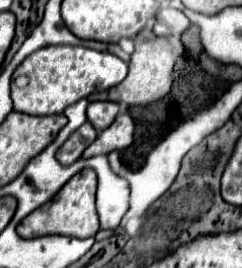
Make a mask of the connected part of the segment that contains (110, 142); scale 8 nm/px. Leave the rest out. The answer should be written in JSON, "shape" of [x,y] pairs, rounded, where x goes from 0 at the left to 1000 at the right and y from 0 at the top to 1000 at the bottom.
{"shape":[[[496,422],[455,474],[438,474],[397,526],[347,563],[339,593],[372,593],[397,578],[446,578],[479,556],[521,556],[554,519],[554,444],[529,422]]]}

